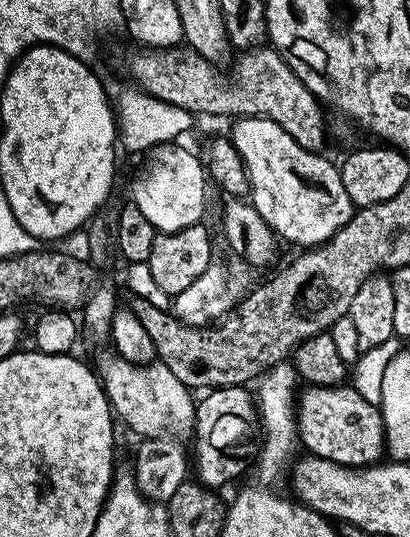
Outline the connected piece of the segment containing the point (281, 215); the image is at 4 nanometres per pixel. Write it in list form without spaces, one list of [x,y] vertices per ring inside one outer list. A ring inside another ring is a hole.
[[[241,116],[234,122],[237,123],[233,126],[231,137],[249,172],[251,203],[278,239],[286,238],[287,241],[301,246],[297,248],[321,246],[325,239],[335,236],[335,232],[339,232],[339,228],[343,228],[347,220],[351,220],[355,207],[351,196],[347,196],[347,188],[343,188],[341,171],[336,165],[332,166],[327,159],[320,158],[320,153],[305,150],[287,131],[279,128],[279,124],[269,118]]]

